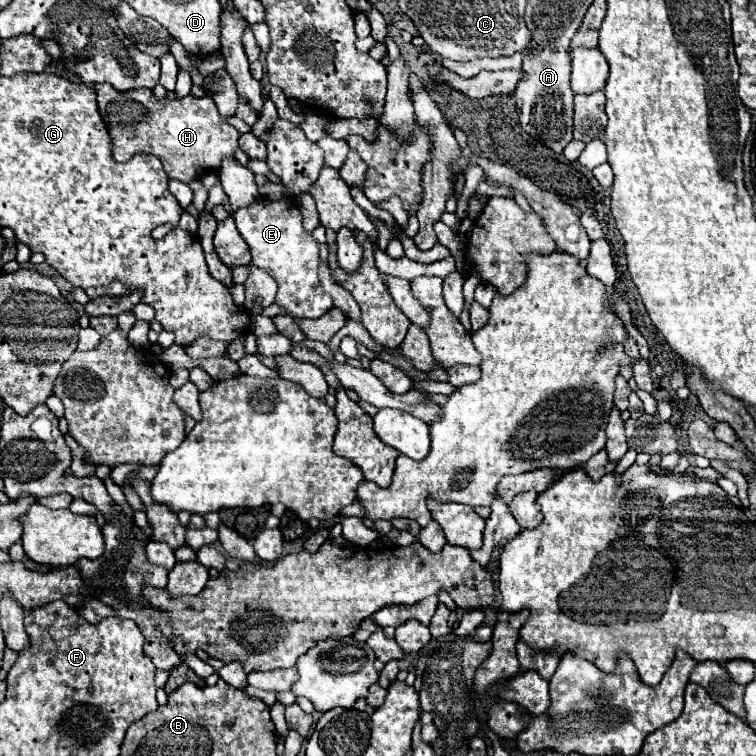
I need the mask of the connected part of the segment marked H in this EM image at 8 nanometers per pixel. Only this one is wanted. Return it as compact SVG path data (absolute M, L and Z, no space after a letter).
M92 84L92 88L98 94L98 108L100 114L104 118L104 122L108 124L110 136L114 140L114 160L116 162L126 162L130 160L134 154L138 152L146 152L146 154L154 154L156 158L160 158L168 178L176 178L182 182L190 182L194 178L202 178L204 172L212 172L218 170L222 164L224 156L234 158L234 150L238 148L238 130L226 122L220 122L218 110L214 106L214 100L210 98L194 98L194 96L186 96L186 98L162 98L156 100L152 90L140 88L140 90L128 90L128 92L118 92L114 90L114 86L110 84Z

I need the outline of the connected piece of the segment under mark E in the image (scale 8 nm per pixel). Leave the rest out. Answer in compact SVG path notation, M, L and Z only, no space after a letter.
M258 198L234 214L234 222L252 252L252 264L270 272L278 284L276 304L296 318L320 318L332 308L332 298L318 282L320 244L302 226L302 214L296 200L266 200Z

